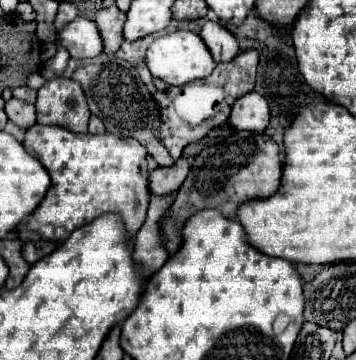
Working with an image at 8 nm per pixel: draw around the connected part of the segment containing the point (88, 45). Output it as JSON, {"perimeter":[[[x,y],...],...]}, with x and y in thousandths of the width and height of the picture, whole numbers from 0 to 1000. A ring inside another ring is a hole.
{"perimeter":[[[213,47],[163,92],[163,103],[208,164],[275,158],[292,136],[270,64],[242,47]]]}

